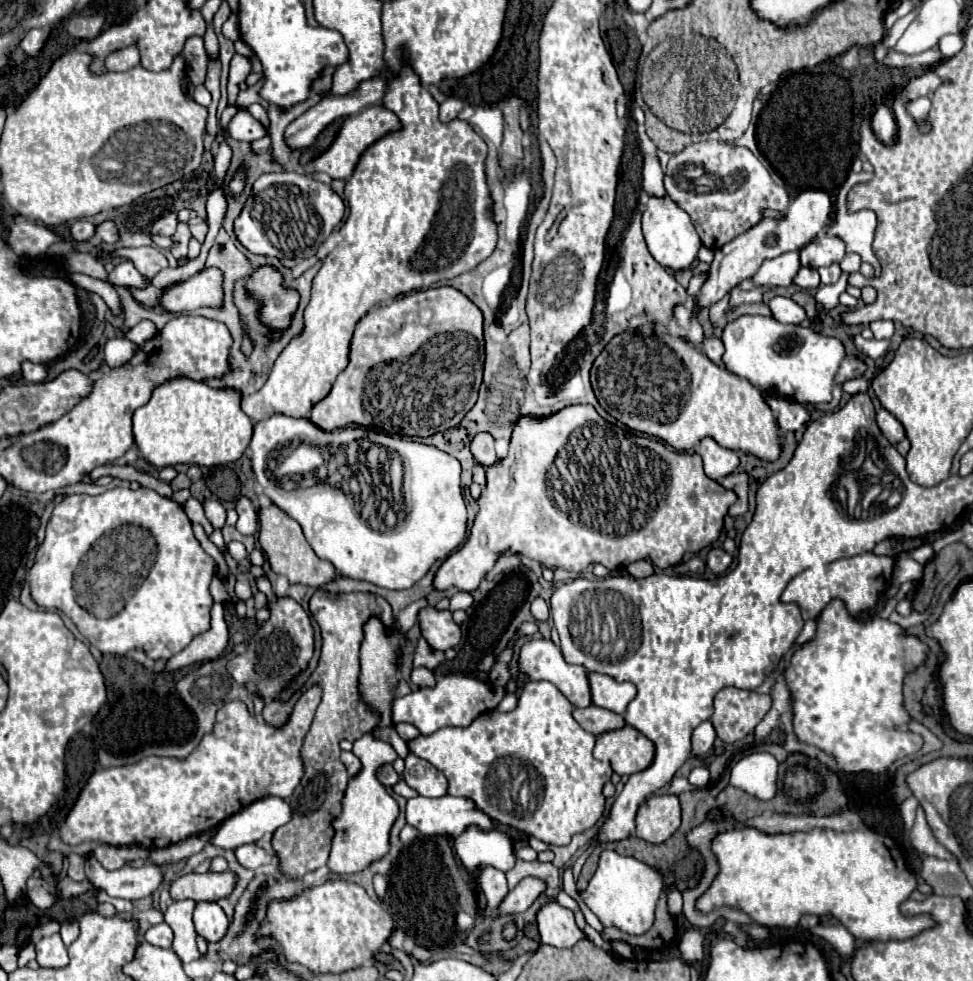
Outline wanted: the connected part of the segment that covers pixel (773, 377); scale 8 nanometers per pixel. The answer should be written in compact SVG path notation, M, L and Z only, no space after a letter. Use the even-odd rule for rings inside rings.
M742 315L730 321L722 331L722 343L726 347L724 363L730 373L748 379L758 389L776 389L780 395L794 399L802 405L818 405L832 401L832 391L836 387L836 371L846 355L842 341L838 341L836 337L822 335L812 327L804 325L784 325L774 317L764 315Z

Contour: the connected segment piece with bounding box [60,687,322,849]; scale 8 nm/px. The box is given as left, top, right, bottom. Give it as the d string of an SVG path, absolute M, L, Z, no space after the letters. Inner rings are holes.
M316 687L316 697L300 697L294 713L282 729L274 729L268 723L256 721L242 701L232 701L218 711L214 733L206 735L188 759L180 761L168 757L148 757L136 765L94 771L86 787L78 795L78 801L74 803L70 815L60 825L60 837L64 839L64 843L70 845L78 845L84 841L102 841L110 845L142 845L144 849L160 849L170 847L192 835L210 831L214 825L238 813L242 807L256 799L268 795L288 799L304 777L300 747L320 703L320 695L322 691L320 687Z

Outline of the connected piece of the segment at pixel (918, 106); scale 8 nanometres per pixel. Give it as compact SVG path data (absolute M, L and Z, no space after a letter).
M916 99L916 101L910 101L908 103L908 111L920 123L920 129L922 131L928 131L926 125L924 125L924 119L926 119L926 111L928 109L930 109L930 99Z

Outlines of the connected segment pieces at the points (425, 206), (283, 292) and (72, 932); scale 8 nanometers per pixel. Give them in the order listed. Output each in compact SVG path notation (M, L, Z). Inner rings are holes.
M408 63L402 67L400 75L396 79L392 79L388 83L388 89L386 89L386 95L382 99L382 105L390 111L394 111L402 123L402 129L400 131L394 131L394 133L388 133L386 137L378 139L362 157L360 157L360 163L356 165L356 171L354 175L348 179L346 183L346 189L344 189L344 195L348 199L348 205L350 205L350 217L348 221L342 225L340 229L340 243L328 253L328 257L324 259L320 271L316 273L314 277L314 283L312 283L312 297L310 297L310 303L308 307L304 309L304 329L300 331L300 335L296 335L288 345L286 349L278 355L274 367L272 367L272 373L266 381L266 385L254 393L254 395L244 395L242 397L242 411L252 419L252 421L264 421L272 415L292 415L292 417L310 417L310 411L312 407L324 399L324 395L328 395L328 391L332 389L332 383L336 381L338 373L344 371L344 367L348 365L348 351L350 351L350 341L352 341L352 331L356 327L356 323L380 301L386 301L390 297L398 297L398 295L406 295L406 293L412 293L412 291L420 291L420 289L428 289L430 285L438 283L438 281L444 281L444 279L452 279L460 273L466 273L466 271L472 271L476 265L480 265L484 259L488 259L492 255L492 251L496 249L496 243L498 243L498 227L496 227L496 221L492 217L492 197L490 197L490 189L488 189L488 183L486 183L486 155L488 155L488 147L484 143L484 139L466 123L466 121L460 121L460 119L454 119L450 123L442 123L438 119L438 103L434 101L434 97L430 95L430 91L424 91L424 87L420 85L420 79L416 77L416 73L408 67Z
M268 265L250 273L246 287L250 295L262 301L262 323L274 327L274 339L280 337L280 331L290 323L290 313L294 313L298 307L298 293L284 285L278 269Z
M66 921L66 923L62 923L62 929L60 929L60 935L62 935L62 941L64 941L64 945L68 947L68 945L72 945L74 941L76 941L76 937L78 937L78 923L76 921Z

